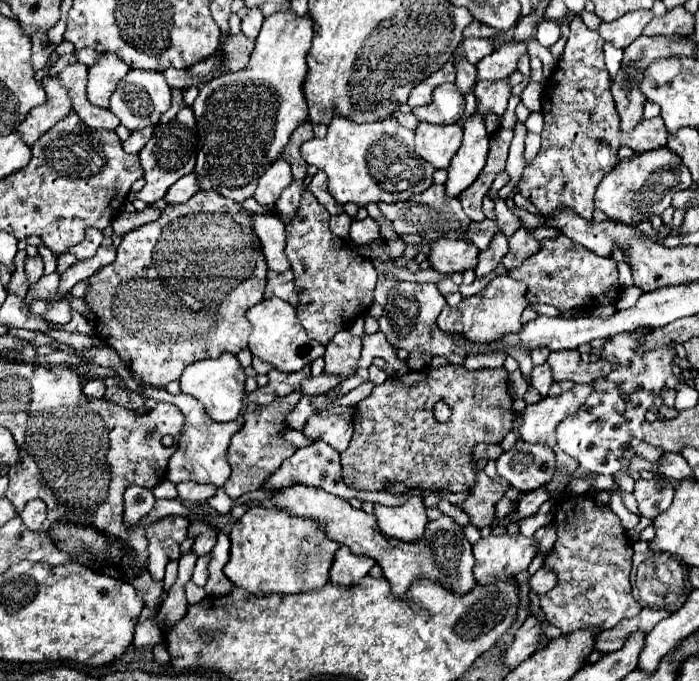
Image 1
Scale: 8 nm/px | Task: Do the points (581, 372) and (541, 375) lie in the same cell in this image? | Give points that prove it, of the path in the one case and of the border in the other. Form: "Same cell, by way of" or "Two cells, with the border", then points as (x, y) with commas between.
Two cells, with the border (547, 362), (551, 366), (553, 379), (555, 381)

